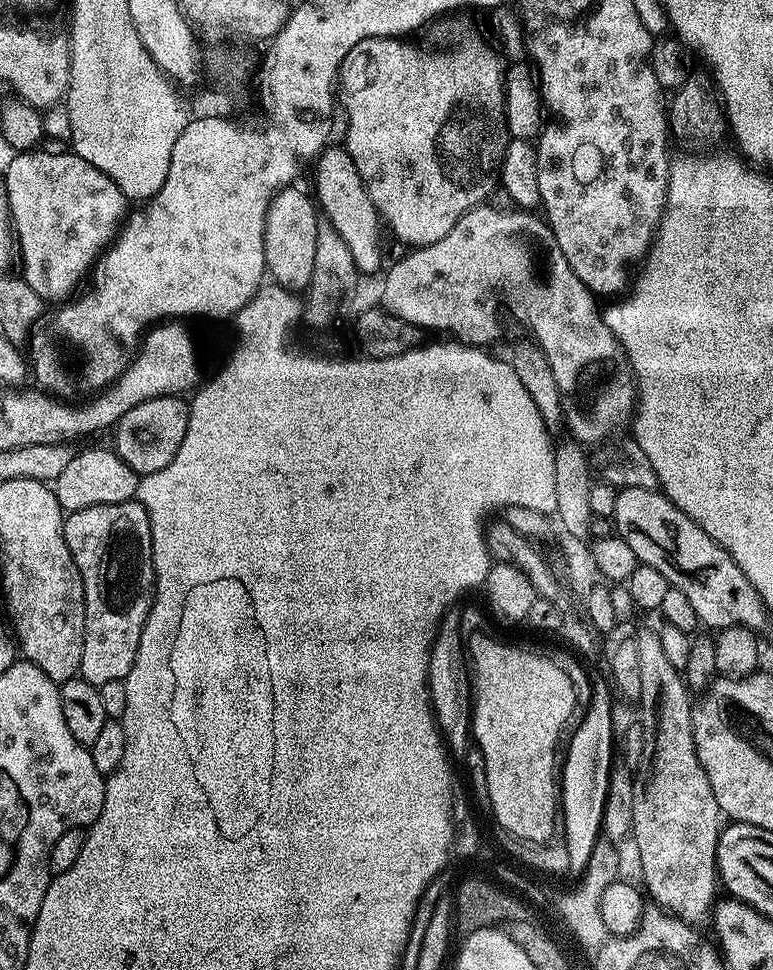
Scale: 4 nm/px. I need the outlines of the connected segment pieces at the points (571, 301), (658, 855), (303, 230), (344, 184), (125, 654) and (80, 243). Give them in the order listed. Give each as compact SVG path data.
M477 206L471 208L458 222L454 222L454 230L446 234L446 238L438 238L438 242L428 244L425 248L412 248L409 256L404 256L401 260L396 260L387 265L384 276L384 289L380 292L379 303L384 311L394 314L398 318L406 318L406 322L418 325L422 330L437 328L440 332L453 332L453 337L458 338L459 343L473 346L492 346L500 336L500 308L504 312L509 312L530 335L533 336L535 347L544 352L550 362L550 370L554 370L554 378L558 382L558 390L564 399L564 423L571 439L581 446L588 444L600 444L603 440L608 440L611 436L616 436L624 427L631 425L634 420L634 413L638 408L638 385L636 383L636 372L632 369L632 363L628 357L628 351L620 345L620 339L610 330L610 326L604 321L601 309L596 309L597 297L588 291L588 287L580 281L570 270L570 262L566 262L566 254L558 250L558 242L552 233L552 227L547 220L541 218L532 210L517 210L515 207L488 208L489 206Z
M644 628L640 633L634 636L636 645L638 646L638 675L642 677L642 694L640 695L640 699L638 701L638 707L640 707L640 716L638 716L638 722L644 728L644 737L646 738L646 750L642 750L642 762L640 763L640 767L635 769L634 779L631 781L631 788L634 790L634 826L632 827L632 835L630 837L631 843L636 843L636 852L640 855L640 872L644 875L644 884L643 887L646 889L647 895L650 897L652 895L652 900L657 909L663 910L668 913L669 916L676 916L677 919L682 922L691 925L691 926L700 926L700 923L703 922L704 919L711 917L714 912L714 905L717 903L718 895L716 896L716 888L718 892L718 873L716 870L716 847L718 846L718 842L720 841L720 833L722 831L722 823L720 824L720 820L722 821L722 813L720 807L718 806L718 802L714 798L714 790L710 790L710 778L706 778L706 770L702 766L702 762L698 758L698 754L696 753L696 747L694 746L694 726L692 725L692 710L694 707L694 696L690 691L685 677L682 675L681 669L675 668L673 664L666 659L666 654L662 651L662 642L660 641L659 635L655 631L651 632L650 629Z
M289 186L277 193L268 208L264 231L264 267L275 283L289 292L307 289L314 274L314 254L318 247L318 226L322 223L313 197Z
M329 146L320 154L315 168L314 200L323 219L332 224L334 230L338 230L338 234L342 234L342 242L346 242L346 247L350 249L350 254L354 258L354 266L361 274L376 271L379 273L386 264L384 248L380 245L382 221L362 182L362 174L358 174L358 166L354 166L354 158L350 158L348 149L343 146Z
M135 499L70 512L64 517L64 537L86 589L86 643L82 646L79 675L97 686L118 682L127 676L128 668L134 666L134 654L138 652L142 626L146 624L152 609L154 573L148 515Z
M71 150L44 151L15 153L2 176L2 182L8 195L14 239L18 245L18 260L24 263L22 277L44 302L60 302L77 291L76 283L83 276L85 279L100 253L112 243L125 219L126 201L122 190L118 190L118 186L114 186L114 182L110 182L110 178L106 178L98 166L90 166L86 158L78 158Z

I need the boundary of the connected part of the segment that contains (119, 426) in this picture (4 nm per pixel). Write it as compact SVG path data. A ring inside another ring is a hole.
M159 396L134 406L134 410L126 410L124 417L114 426L114 451L130 470L140 476L154 474L162 470L162 466L170 466L174 454L178 454L178 446L182 446L182 438L186 438L189 407L189 401L179 396Z

